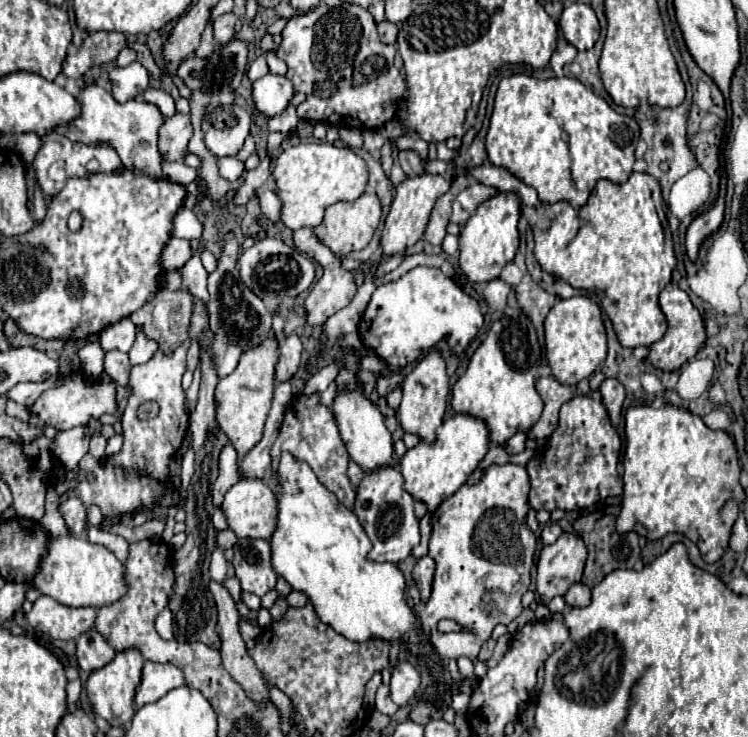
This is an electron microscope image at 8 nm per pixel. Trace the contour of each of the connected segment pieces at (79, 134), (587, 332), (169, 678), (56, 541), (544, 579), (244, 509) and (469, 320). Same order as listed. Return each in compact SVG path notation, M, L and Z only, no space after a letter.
M99 85L83 87L79 95L81 115L67 127L61 127L59 133L67 135L71 141L87 143L87 145L109 145L117 151L125 167L133 167L135 173L149 175L153 179L163 179L161 171L161 155L159 155L159 127L163 125L163 113L159 107L147 101L127 101L117 103L111 93L107 93Z
M585 295L557 301L545 319L545 351L559 383L575 387L581 379L587 379L607 357L607 333L599 305Z
M145 661L141 685L135 695L135 703L137 703L137 707L141 707L145 703L155 703L167 691L181 687L181 685L185 685L185 677L179 667L175 667L171 663Z
M63 535L49 539L47 555L31 585L69 607L103 607L115 603L127 591L123 573L123 563L103 545L95 545L87 537Z
M563 533L555 543L545 545L537 561L539 603L547 605L555 595L565 595L569 585L579 583L585 559L585 543L575 533Z
M239 479L235 483L223 501L223 513L227 517L227 525L237 533L237 537L251 537L251 539L271 539L275 533L275 515L277 511L277 499L275 491L265 483L257 479Z
M415 267L403 277L399 277L397 281L379 285L373 291L371 301L359 323L359 335L365 347L373 349L385 363L395 365L395 367L405 367L405 365L417 363L427 351L435 349L435 345L441 341L449 345L453 355L461 355L465 347L471 343L471 339L479 333L481 327L483 327L483 313L481 313L479 303L473 297L469 297L461 287L457 287L451 277L443 275L441 269Z

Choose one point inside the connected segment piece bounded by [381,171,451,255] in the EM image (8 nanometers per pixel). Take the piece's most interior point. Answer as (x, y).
(414, 198)

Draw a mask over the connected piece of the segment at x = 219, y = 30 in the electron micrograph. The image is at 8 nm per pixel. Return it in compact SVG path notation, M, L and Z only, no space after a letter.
M225 13L225 15L219 15L217 19L213 19L213 37L219 45L229 43L235 37L235 31L233 31L235 21L237 21L237 17L233 13Z

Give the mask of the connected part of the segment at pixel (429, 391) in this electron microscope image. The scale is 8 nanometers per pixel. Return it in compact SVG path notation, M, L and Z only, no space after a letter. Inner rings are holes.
M431 351L427 353L417 365L415 369L405 377L403 385L403 399L401 405L397 409L397 419L403 427L405 433L413 433L423 441L435 441L435 431L437 427L443 423L443 413L447 407L447 393L449 393L449 379L445 373L445 361L441 357L441 353Z

